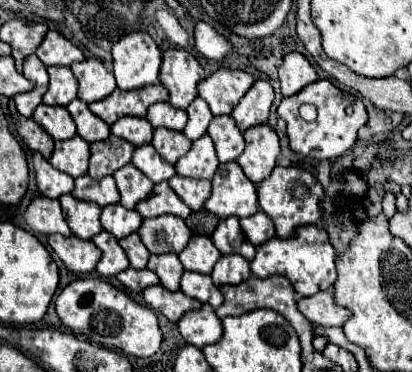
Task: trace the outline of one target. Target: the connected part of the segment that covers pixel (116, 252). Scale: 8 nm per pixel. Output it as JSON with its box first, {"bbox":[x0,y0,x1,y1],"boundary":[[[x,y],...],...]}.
{"bbox":[92,230,130,276],"boundary":[[[106,230],[96,234],[92,238],[92,242],[102,250],[102,258],[100,258],[98,266],[96,266],[96,272],[100,276],[116,276],[118,272],[122,272],[122,270],[126,270],[130,266],[124,250],[118,244],[118,240],[112,234],[108,234]]]}

